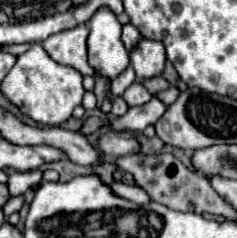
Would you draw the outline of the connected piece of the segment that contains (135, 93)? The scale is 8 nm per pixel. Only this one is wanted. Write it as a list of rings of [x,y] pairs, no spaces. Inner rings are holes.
[[[133,82],[133,84],[125,90],[123,98],[125,98],[125,102],[127,102],[129,106],[141,106],[141,104],[147,104],[153,96],[149,94],[149,90],[147,90],[143,84]]]

